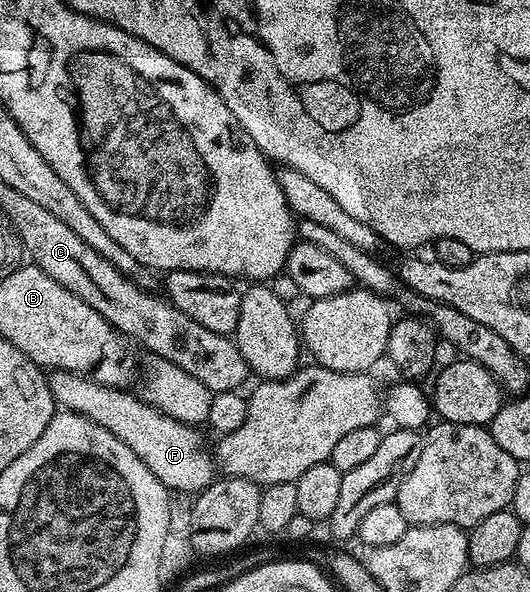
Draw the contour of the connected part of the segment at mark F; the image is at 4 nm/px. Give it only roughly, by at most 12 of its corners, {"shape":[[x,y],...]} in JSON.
{"shape":[[54,370],[59,409],[116,434],[171,493],[215,482],[195,425],[126,388]]}

